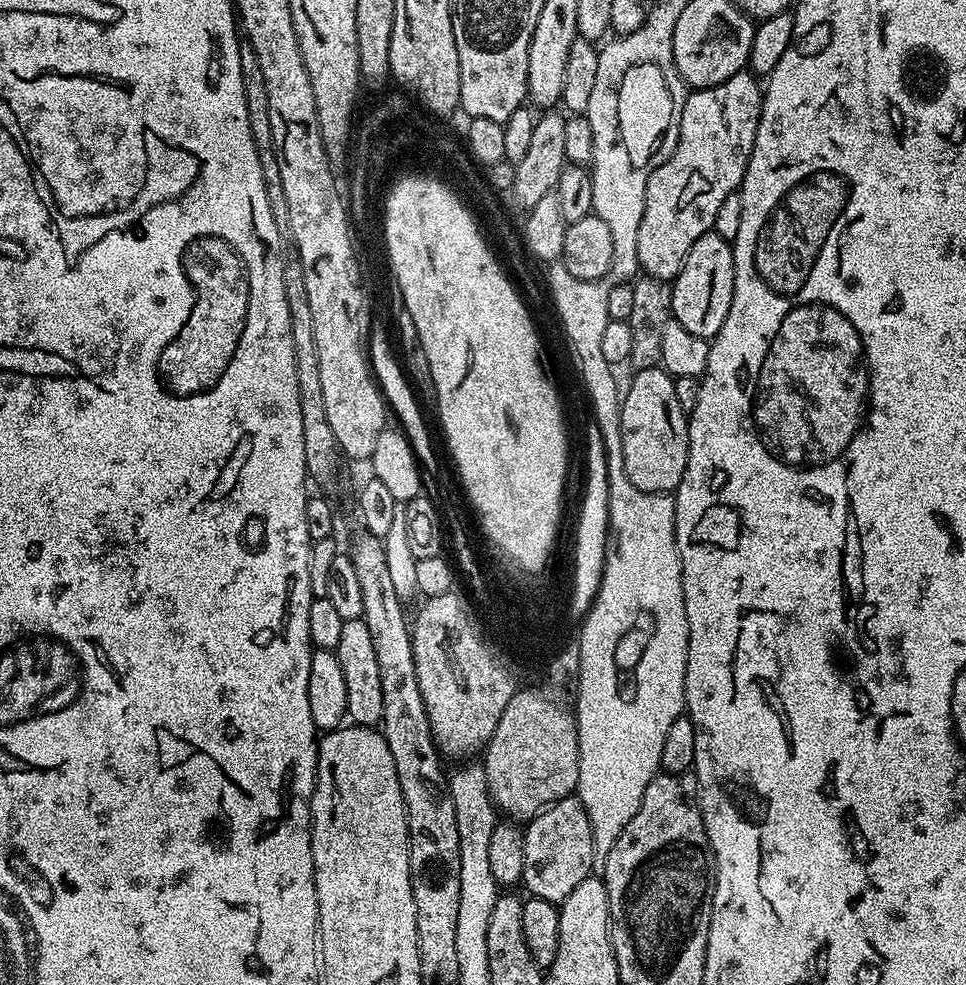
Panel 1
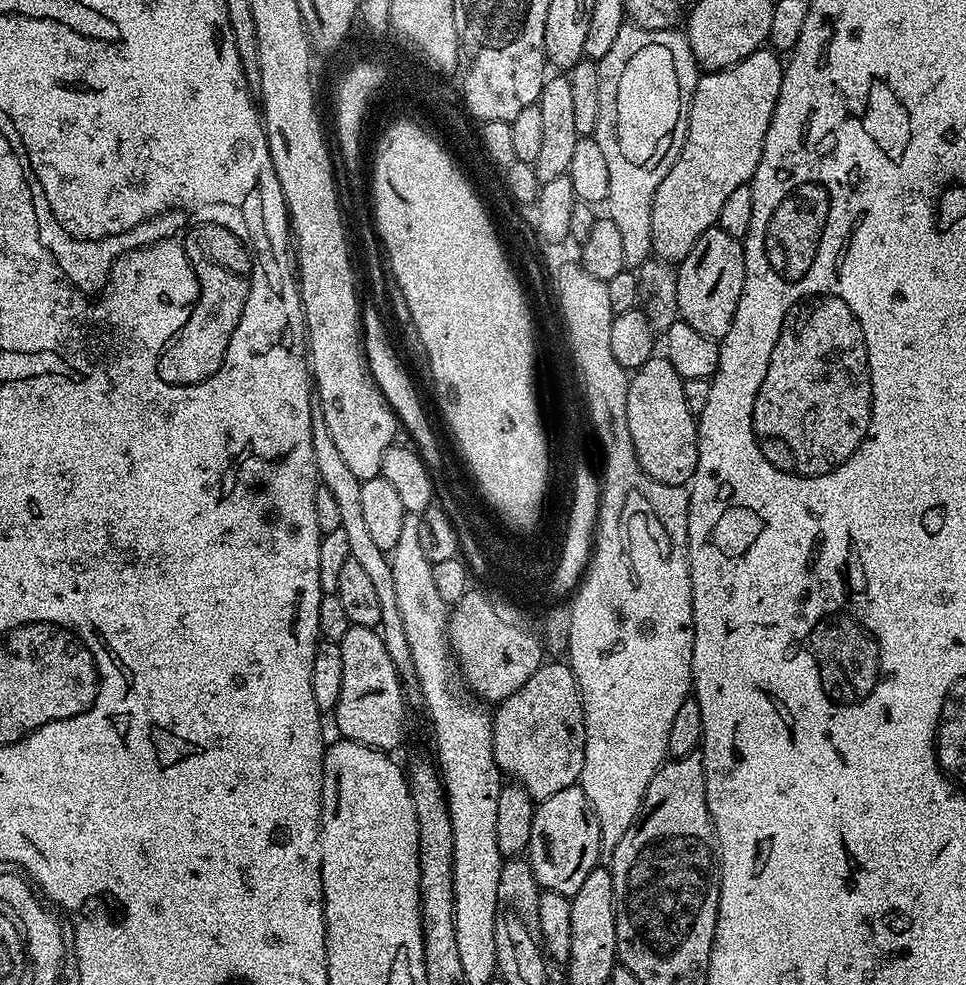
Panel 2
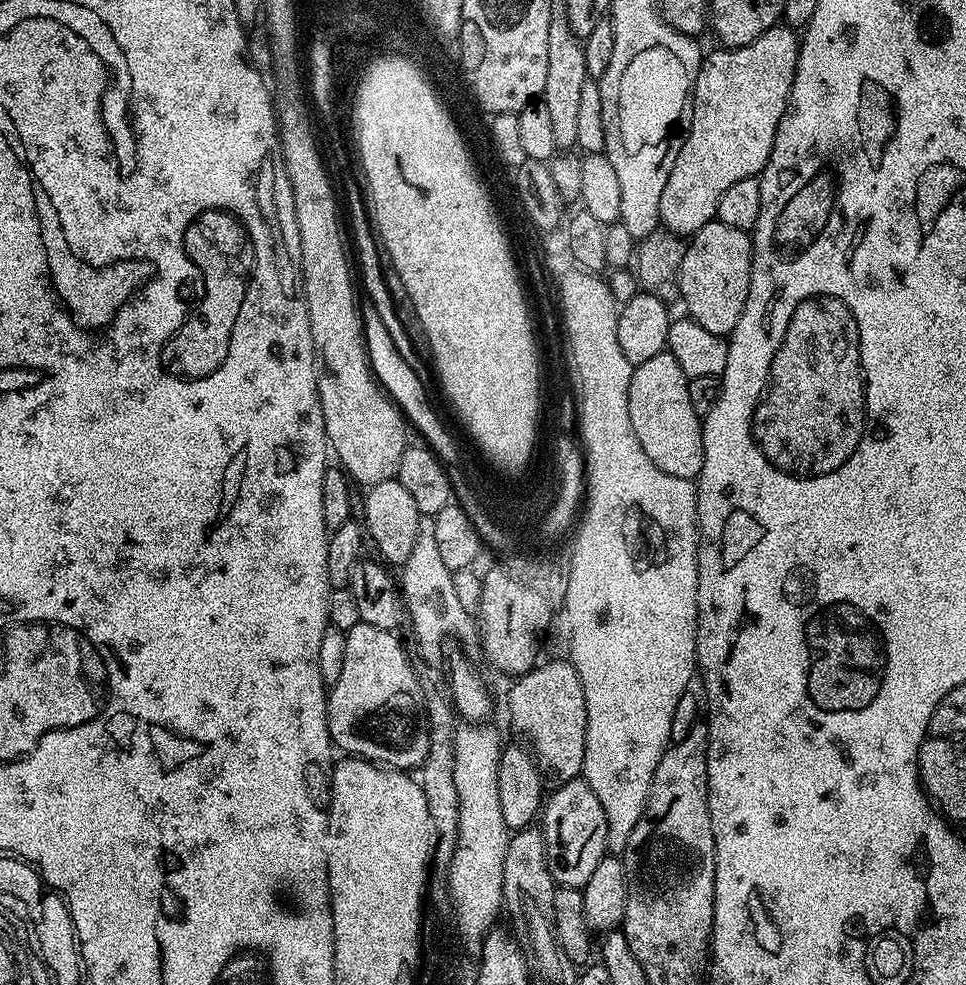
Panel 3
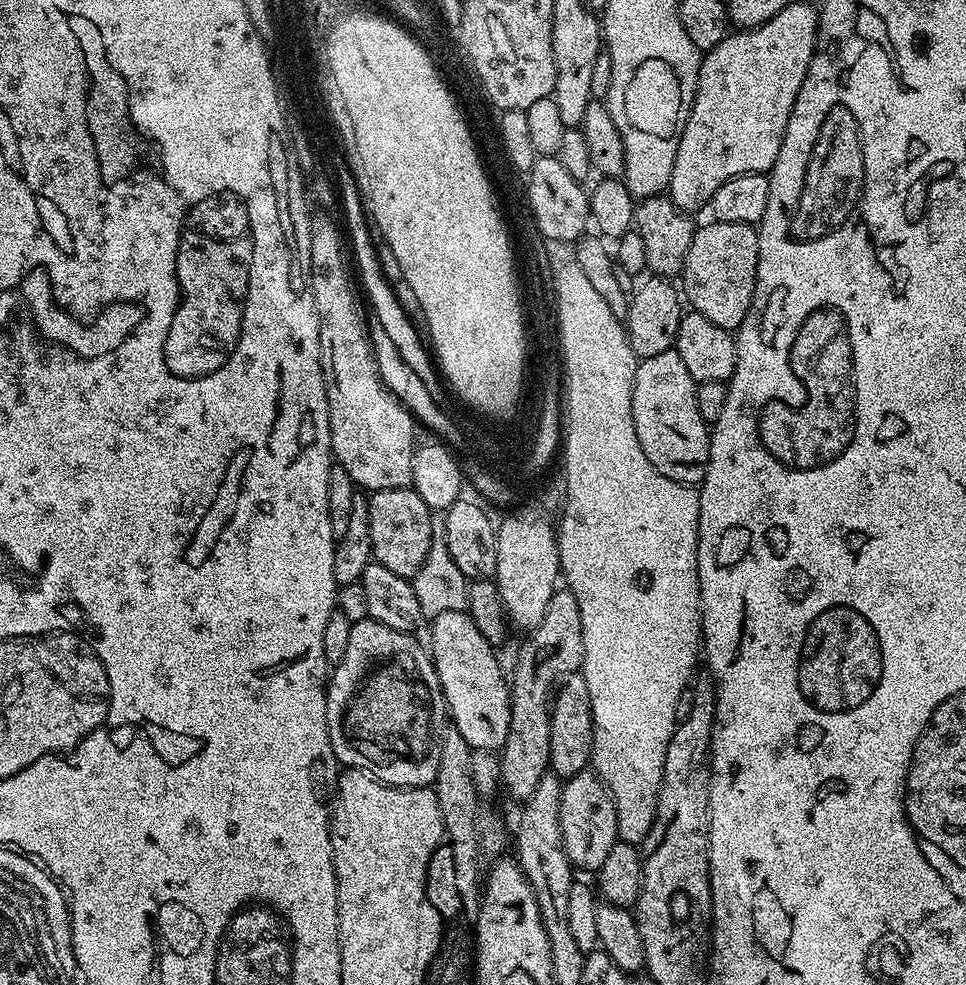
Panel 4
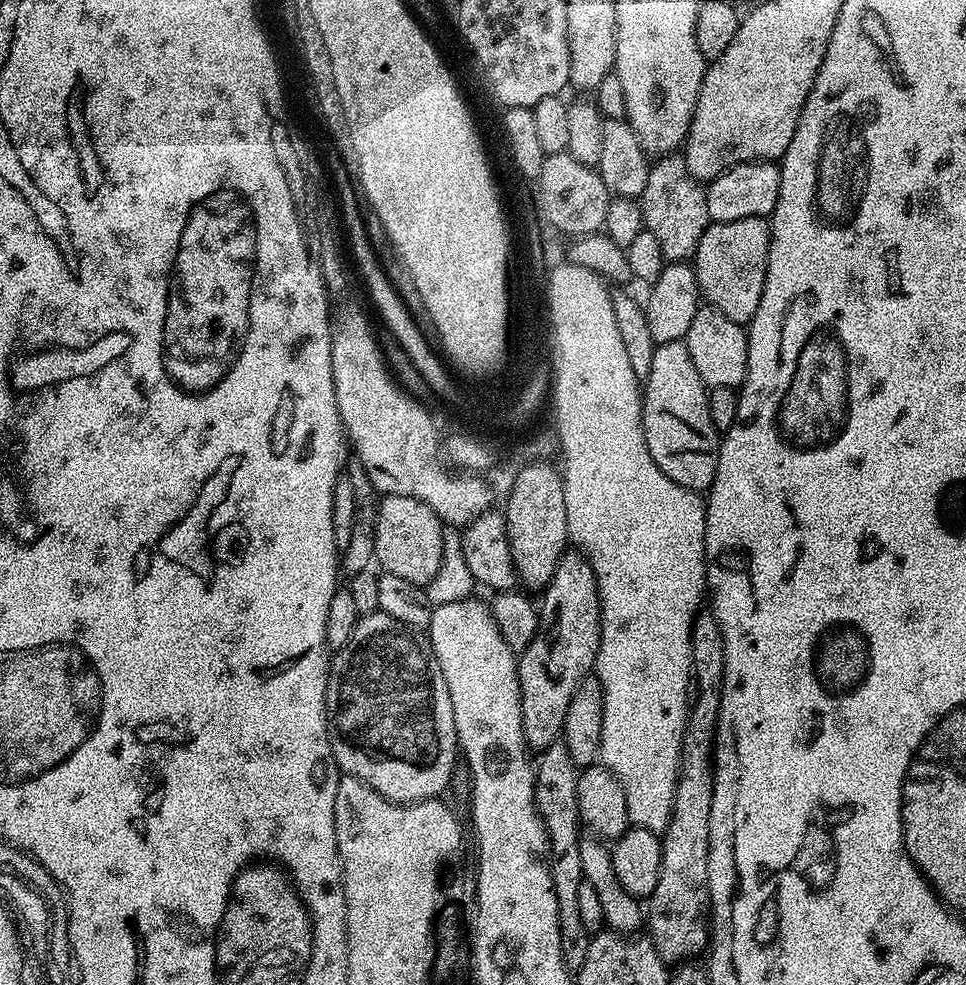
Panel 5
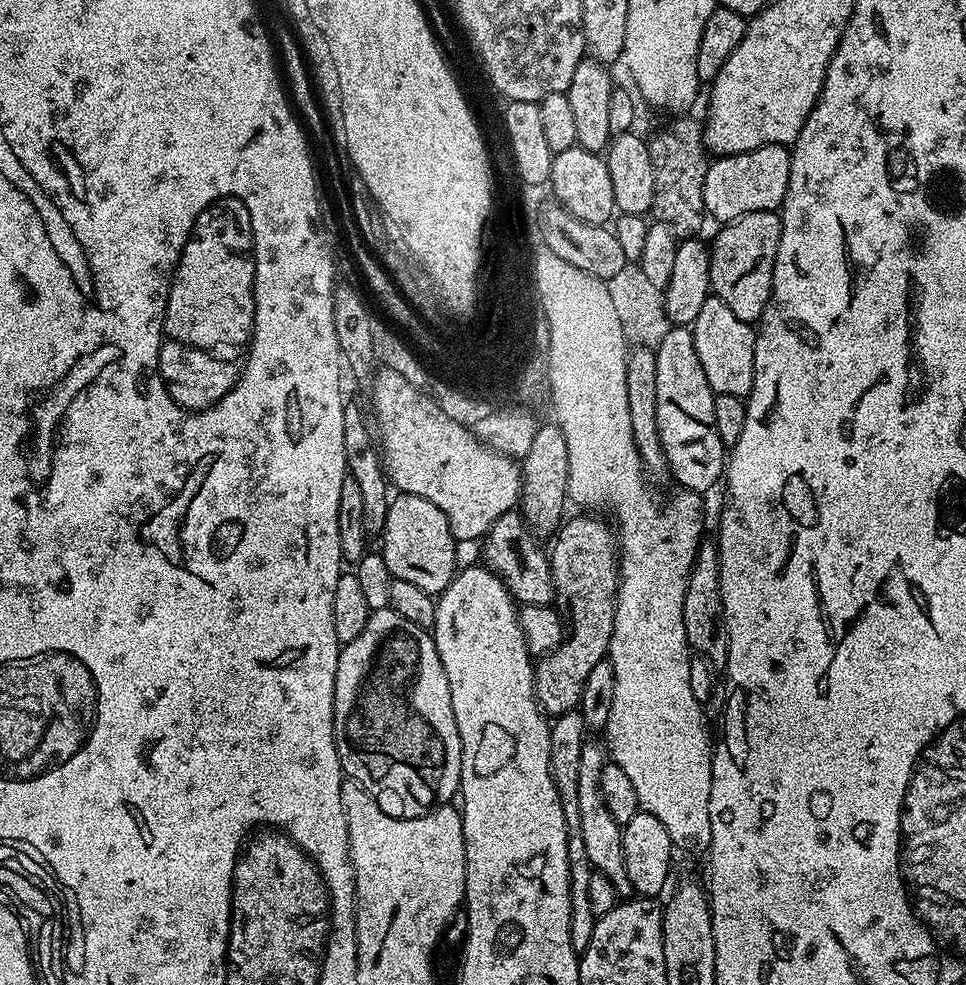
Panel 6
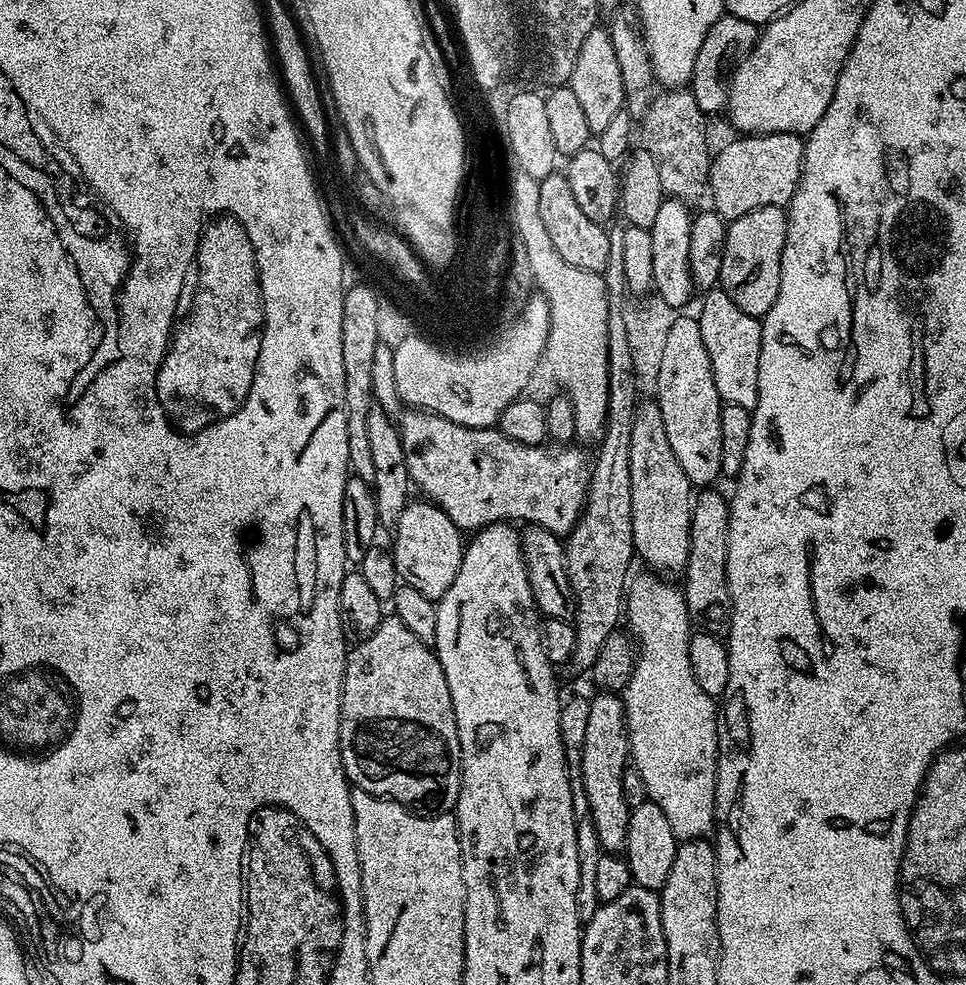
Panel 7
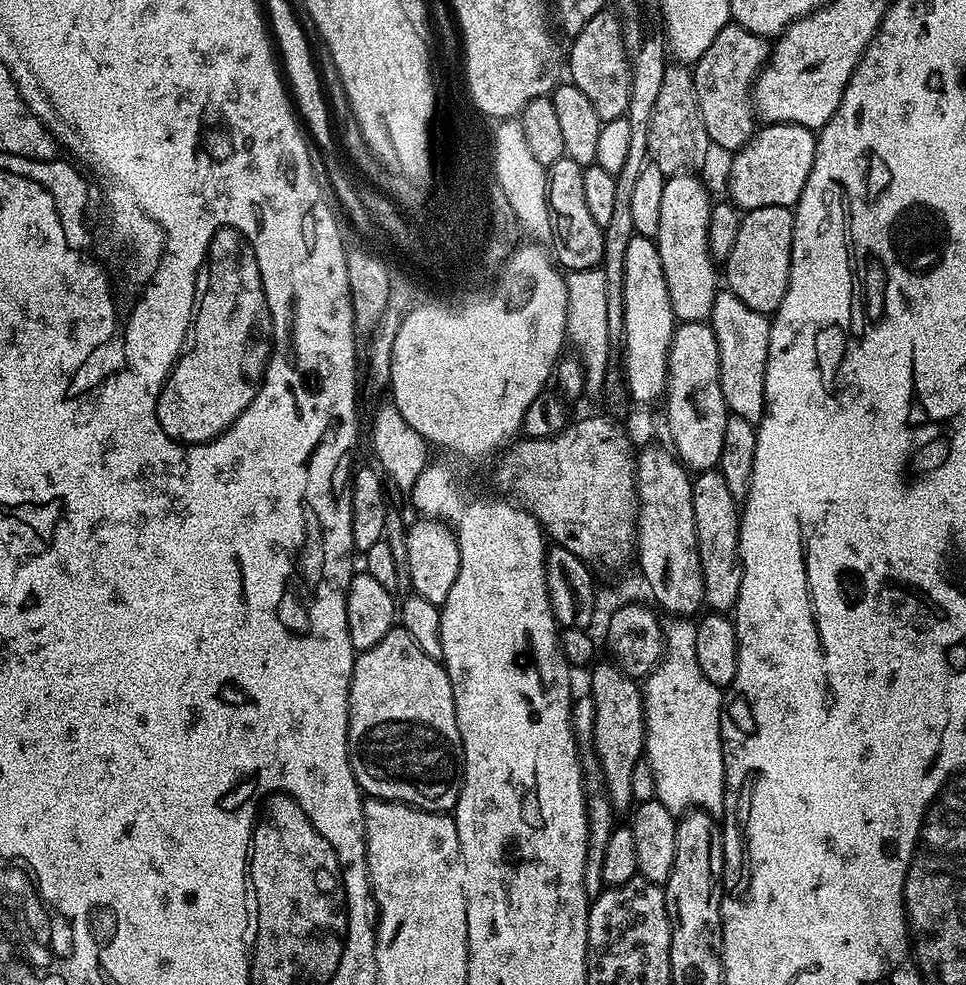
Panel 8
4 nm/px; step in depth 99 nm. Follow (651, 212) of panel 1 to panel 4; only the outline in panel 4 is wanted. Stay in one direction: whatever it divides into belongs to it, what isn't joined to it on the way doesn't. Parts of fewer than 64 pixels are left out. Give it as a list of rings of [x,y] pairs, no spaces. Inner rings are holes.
[[[790,2],[782,10],[778,10],[778,14],[774,14],[774,18],[762,22],[757,28],[729,31],[724,40],[718,42],[718,46],[714,46],[709,52],[703,53],[698,82],[696,83],[696,97],[692,103],[690,118],[680,135],[678,154],[674,158],[674,170],[670,174],[670,182],[666,189],[667,195],[683,212],[696,214],[696,211],[703,204],[704,207],[711,205],[712,196],[718,190],[718,186],[722,186],[722,182],[730,182],[730,178],[738,178],[747,172],[771,173],[774,162],[778,158],[778,150],[784,141],[786,122],[790,122],[790,110],[794,110],[794,102],[798,98],[798,90],[802,90],[802,82],[806,78],[806,70],[810,66],[812,56],[816,52],[816,30],[819,27],[820,14],[815,7],[811,8],[808,4]]]

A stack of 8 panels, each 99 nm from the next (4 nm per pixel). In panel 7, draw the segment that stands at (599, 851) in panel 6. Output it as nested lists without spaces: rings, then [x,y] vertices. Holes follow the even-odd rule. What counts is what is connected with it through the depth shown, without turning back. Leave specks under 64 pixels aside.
[[[603,690],[595,694],[588,701],[590,719],[586,739],[582,741],[582,784],[601,849],[620,854],[624,852],[630,826],[630,809],[622,794],[622,777],[630,764],[628,727],[624,721],[623,699],[617,693]]]

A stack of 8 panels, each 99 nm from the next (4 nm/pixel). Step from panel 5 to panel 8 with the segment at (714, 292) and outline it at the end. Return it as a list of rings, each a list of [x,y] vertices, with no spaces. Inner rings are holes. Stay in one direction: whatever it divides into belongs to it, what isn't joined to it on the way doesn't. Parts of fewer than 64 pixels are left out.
[[[782,206],[749,208],[741,215],[738,239],[728,259],[723,261],[722,276],[728,279],[727,291],[733,292],[750,310],[775,313],[788,289],[792,261],[793,209]]]

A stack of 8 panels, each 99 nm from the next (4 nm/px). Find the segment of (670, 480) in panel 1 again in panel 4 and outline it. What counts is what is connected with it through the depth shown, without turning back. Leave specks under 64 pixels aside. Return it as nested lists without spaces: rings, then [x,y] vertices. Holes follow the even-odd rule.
[[[675,347],[662,354],[645,356],[636,365],[636,381],[632,387],[634,430],[642,450],[658,474],[666,474],[679,484],[699,486],[710,462],[710,426],[698,414],[696,385],[690,370],[678,358]]]

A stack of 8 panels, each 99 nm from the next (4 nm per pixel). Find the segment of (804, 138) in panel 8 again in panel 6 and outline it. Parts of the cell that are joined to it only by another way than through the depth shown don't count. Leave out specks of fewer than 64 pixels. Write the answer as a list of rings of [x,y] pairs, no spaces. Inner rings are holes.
[[[767,144],[758,150],[739,152],[733,156],[718,156],[709,163],[706,170],[706,182],[702,182],[702,202],[705,213],[719,222],[737,220],[746,214],[755,212],[774,212],[783,205],[786,198],[786,186],[790,182],[790,162],[792,153],[785,145]]]

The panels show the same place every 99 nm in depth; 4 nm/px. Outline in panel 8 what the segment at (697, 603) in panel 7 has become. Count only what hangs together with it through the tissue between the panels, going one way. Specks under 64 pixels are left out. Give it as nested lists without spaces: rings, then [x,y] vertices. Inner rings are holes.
[[[718,470],[699,473],[692,481],[694,526],[702,566],[705,605],[713,613],[728,614],[736,607],[740,589],[740,514],[738,501],[726,487],[726,478]]]

